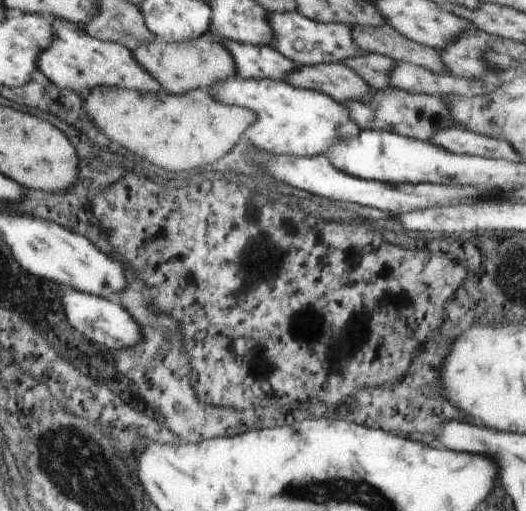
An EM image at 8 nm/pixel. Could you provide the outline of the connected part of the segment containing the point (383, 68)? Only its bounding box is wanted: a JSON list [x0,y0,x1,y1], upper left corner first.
[343,53,394,91]

